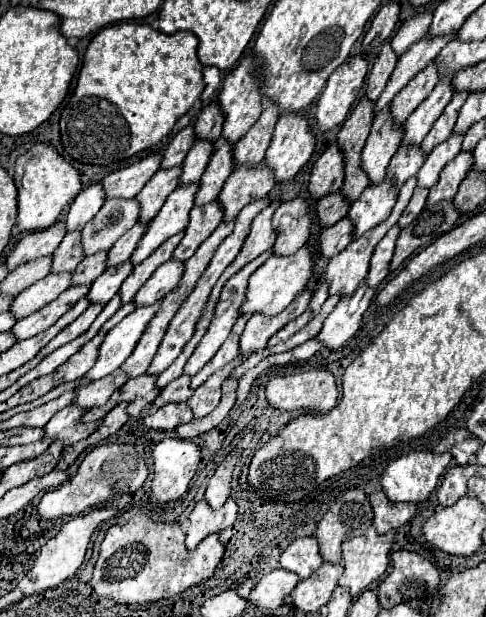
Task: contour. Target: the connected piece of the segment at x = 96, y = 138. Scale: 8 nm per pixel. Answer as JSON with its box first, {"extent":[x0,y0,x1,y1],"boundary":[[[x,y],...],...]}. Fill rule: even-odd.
{"extent":[60,23,204,165],"boundary":[[[116,23],[98,31],[84,51],[76,87],[60,113],[60,141],[64,151],[80,163],[110,165],[162,141],[162,137],[172,131],[178,117],[200,101],[204,91],[196,47],[198,39],[190,31],[166,35],[140,23]]]}

